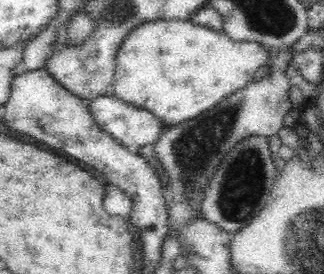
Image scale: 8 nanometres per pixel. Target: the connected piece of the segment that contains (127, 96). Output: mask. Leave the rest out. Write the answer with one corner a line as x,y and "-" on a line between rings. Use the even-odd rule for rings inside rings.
190,19
146,22
120,46
110,91
132,106
150,110
164,127
174,126
245,88
270,58
270,51
258,42
232,41
223,30
214,31

